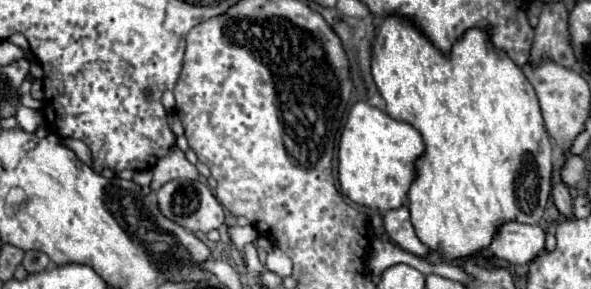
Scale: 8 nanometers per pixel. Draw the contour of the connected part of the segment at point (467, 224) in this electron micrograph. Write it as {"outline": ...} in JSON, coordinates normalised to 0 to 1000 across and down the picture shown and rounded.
{"outline":[[[657,55],[646,76],[646,97],[636,118],[636,138],[629,152],[629,173],[633,173],[629,263],[633,263],[633,284],[636,284],[646,339],[653,346],[657,401],[663,401],[667,415],[684,415],[684,422],[697,429],[714,464],[717,498],[721,498],[717,540],[704,561],[707,609],[690,664],[690,727],[694,727],[694,754],[697,754],[697,775],[701,775],[701,796],[704,796],[704,817],[711,824],[711,837],[721,844],[728,865],[745,872],[748,900],[768,907],[768,900],[785,900],[785,886],[799,886],[799,872],[812,872],[812,858],[829,858],[832,817],[839,817],[839,775],[853,775],[853,761],[910,775],[920,740],[924,699],[927,699],[927,657],[934,651],[934,484],[920,443],[920,415],[917,415],[914,367],[910,367],[907,318],[904,318],[900,291],[883,256],[883,242],[856,194],[856,180],[836,166],[826,145],[822,111],[812,111],[802,97],[802,104],[792,104],[768,152],[761,194],[751,194],[721,138],[717,118],[711,118],[711,104],[704,104],[690,69],[684,69],[677,55]]]}

